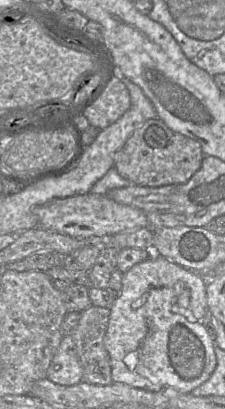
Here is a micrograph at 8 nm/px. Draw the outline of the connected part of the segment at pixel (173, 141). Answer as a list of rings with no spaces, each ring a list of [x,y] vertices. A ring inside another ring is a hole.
[[[147,119],[114,154],[114,167],[136,185],[158,187],[186,183],[201,167],[205,154],[200,143],[169,128],[161,119]]]

